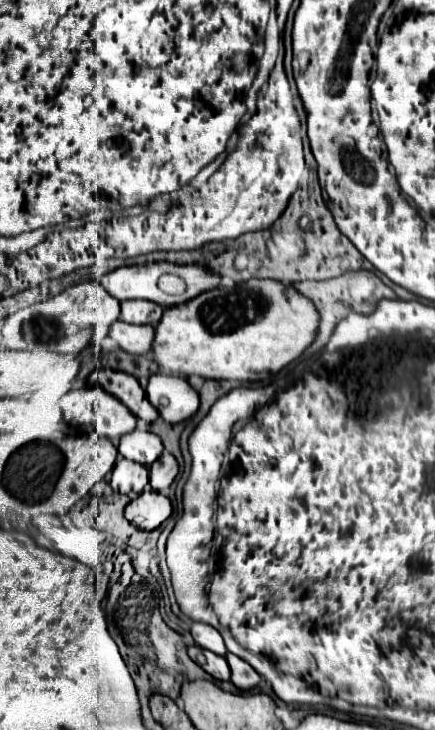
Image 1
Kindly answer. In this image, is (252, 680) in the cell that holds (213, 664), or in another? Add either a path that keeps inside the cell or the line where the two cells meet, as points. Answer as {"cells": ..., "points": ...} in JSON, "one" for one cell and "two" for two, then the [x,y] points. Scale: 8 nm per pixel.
{"cells":"two","points":[[226,657],[226,660],[228,661],[231,670],[230,681]]}

